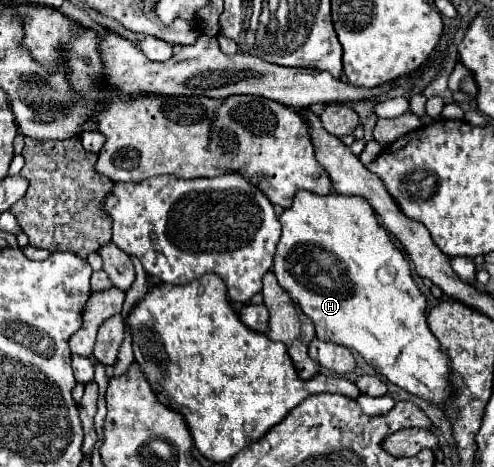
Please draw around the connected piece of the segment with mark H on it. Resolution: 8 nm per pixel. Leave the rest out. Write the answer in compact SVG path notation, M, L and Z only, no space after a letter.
M299 191L291 209L283 211L279 221L281 239L275 251L273 273L289 295L297 299L303 313L313 319L317 337L357 351L387 381L429 401L431 405L437 405L439 409L445 409L445 403L453 397L453 385L449 379L451 359L445 351L441 351L439 341L431 335L425 319L427 301L419 285L413 281L407 255L395 247L391 235L377 221L373 207L361 197L347 197L339 193L323 197Z

